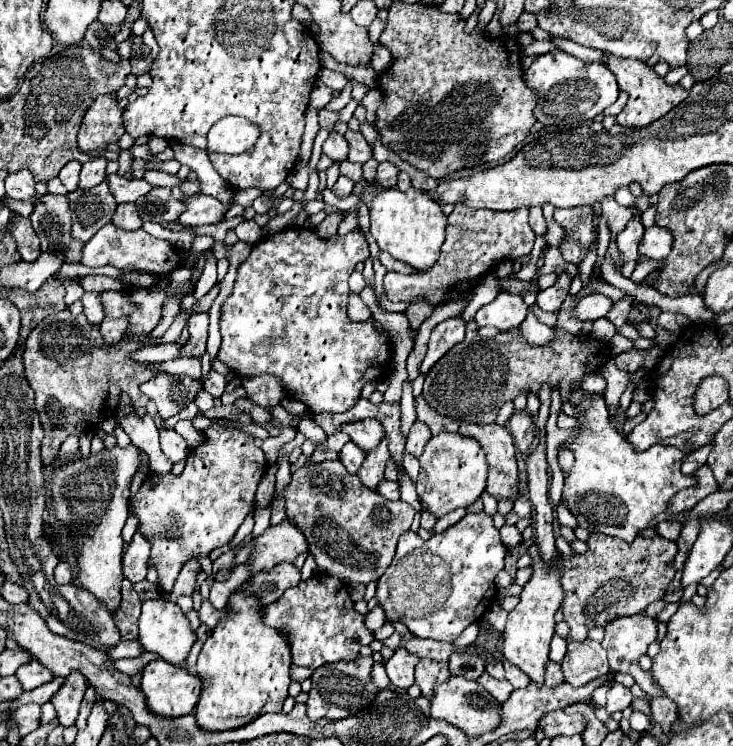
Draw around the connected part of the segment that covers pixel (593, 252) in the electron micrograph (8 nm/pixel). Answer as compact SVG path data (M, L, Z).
M596 243L591 246L587 256L578 267L581 274L581 281L583 282L583 288L589 284L590 274L597 258L597 247Z

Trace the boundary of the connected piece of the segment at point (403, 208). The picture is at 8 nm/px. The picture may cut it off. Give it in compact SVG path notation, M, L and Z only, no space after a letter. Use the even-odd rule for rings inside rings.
M387 188L375 196L369 216L371 216L371 236L377 240L381 250L389 252L393 258L417 270L431 268L437 262L439 248L445 240L447 216L431 196L415 188L411 188L409 192Z

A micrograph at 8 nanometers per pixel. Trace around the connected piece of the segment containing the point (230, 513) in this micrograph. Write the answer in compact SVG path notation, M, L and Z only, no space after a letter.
M213 424L207 430L203 430L205 442L189 452L185 470L179 476L165 474L149 474L145 482L141 484L139 492L131 498L131 508L135 510L139 518L139 532L147 536L151 542L151 558L149 564L155 564L159 570L159 586L165 588L165 592L173 590L173 584L177 580L177 574L181 566L191 558L199 554L211 554L211 550L227 546L237 528L243 524L243 520L249 516L249 512L255 508L255 492L257 484L263 478L267 470L267 458L259 446L255 446L255 438L243 430L227 428Z

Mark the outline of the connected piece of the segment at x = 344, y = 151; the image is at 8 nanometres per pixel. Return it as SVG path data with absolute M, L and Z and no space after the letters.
M331 132L329 138L327 138L325 144L323 144L323 152L325 152L331 160L335 160L335 162L343 162L343 160L347 158L347 154L349 154L349 144L347 144L345 136L341 136L341 134L337 134L337 132Z

